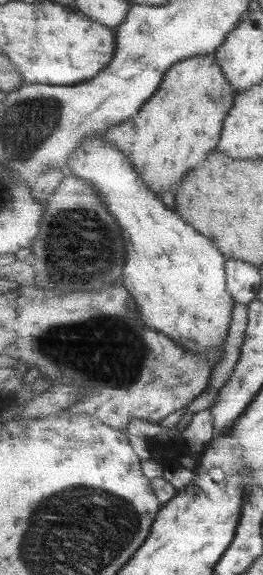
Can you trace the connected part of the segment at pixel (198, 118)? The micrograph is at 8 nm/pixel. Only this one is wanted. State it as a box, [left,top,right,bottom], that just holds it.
[103,55,237,195]

